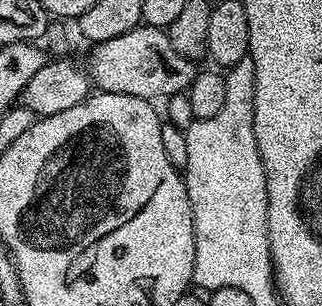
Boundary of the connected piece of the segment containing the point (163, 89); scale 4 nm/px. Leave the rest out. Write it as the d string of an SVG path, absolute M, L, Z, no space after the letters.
M140 23L138 28L129 30L129 34L121 34L117 38L109 38L105 42L94 45L90 49L91 57L85 60L87 75L92 85L100 92L113 94L129 94L142 100L158 101L158 96L170 98L186 93L188 86L193 82L197 71L196 61L184 58L182 54L169 42L166 31L155 28L151 24Z

